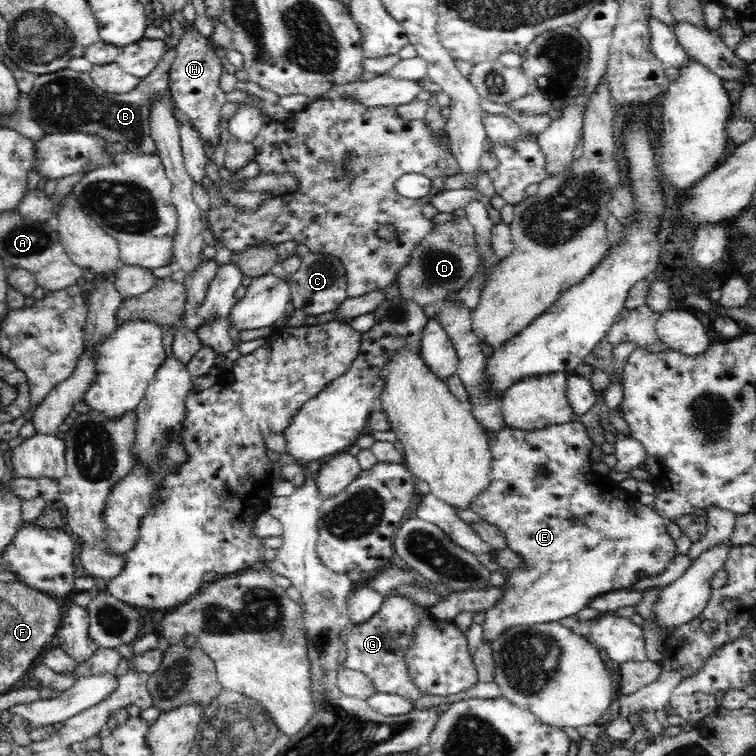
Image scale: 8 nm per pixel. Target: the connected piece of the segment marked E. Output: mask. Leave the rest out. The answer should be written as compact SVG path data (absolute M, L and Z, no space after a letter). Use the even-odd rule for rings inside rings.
M579 420L547 426L540 430L520 430L506 426L500 432L488 434L488 443L490 443L490 453L492 453L492 482L488 484L488 488L484 492L480 492L474 498L474 502L470 504L470 509L478 513L484 521L498 527L504 535L506 543L508 543L507 547L522 557L522 566L510 570L506 583L502 586L502 588L505 588L504 597L493 608L485 612L486 620L482 624L482 627L484 627L483 641L486 641L488 645L491 646L501 636L504 630L521 625L554 622L554 620L560 620L560 618L566 618L566 616L575 616L582 609L588 608L588 604L596 597L610 592L629 590L642 576L660 576L666 570L666 566L668 566L670 560L678 555L676 543L674 543L674 539L666 531L668 520L661 517L654 508L652 509L652 507L641 504L638 501L637 493L623 493L619 482L612 481L612 486L610 486L610 478L608 479L608 484L598 482L596 472L592 470L593 464L590 459L590 450L592 450L594 444L590 436L588 436L584 424ZM537 468L542 468L542 475L536 474Z

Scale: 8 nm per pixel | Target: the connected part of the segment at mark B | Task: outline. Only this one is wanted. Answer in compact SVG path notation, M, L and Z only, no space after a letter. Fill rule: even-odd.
M72 69L57 70L53 73L36 76L29 98L31 99L31 112L33 120L42 128L45 135L62 132L84 132L85 134L98 134L104 136L107 142L118 142L127 151L142 154L158 155L156 142L151 136L151 105L157 99L163 99L164 92L169 88L169 80L150 80L150 76L140 79L134 90L125 94L113 94L102 90L94 84L88 72L76 72Z

